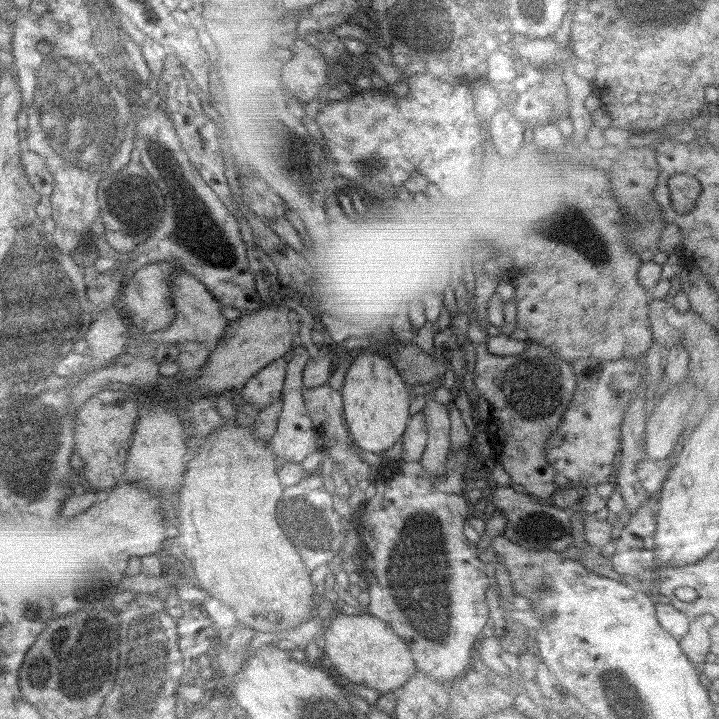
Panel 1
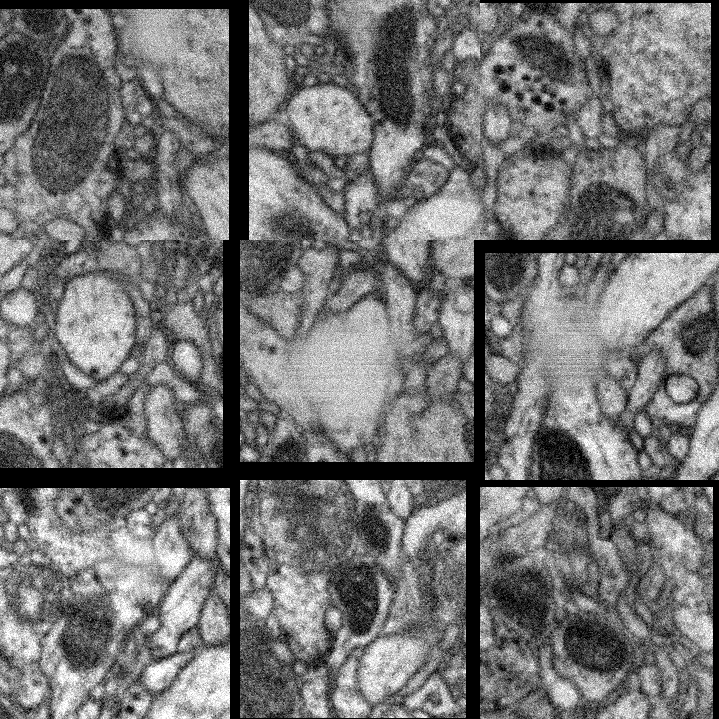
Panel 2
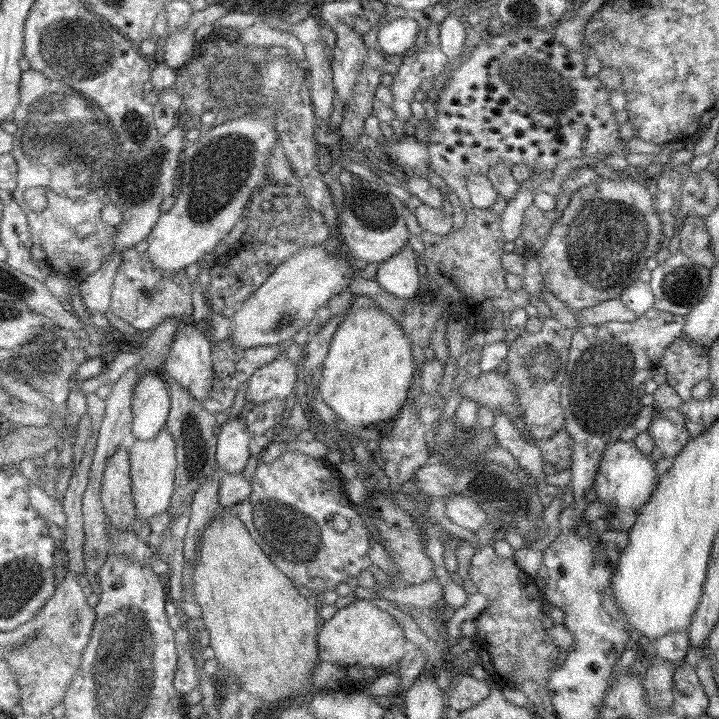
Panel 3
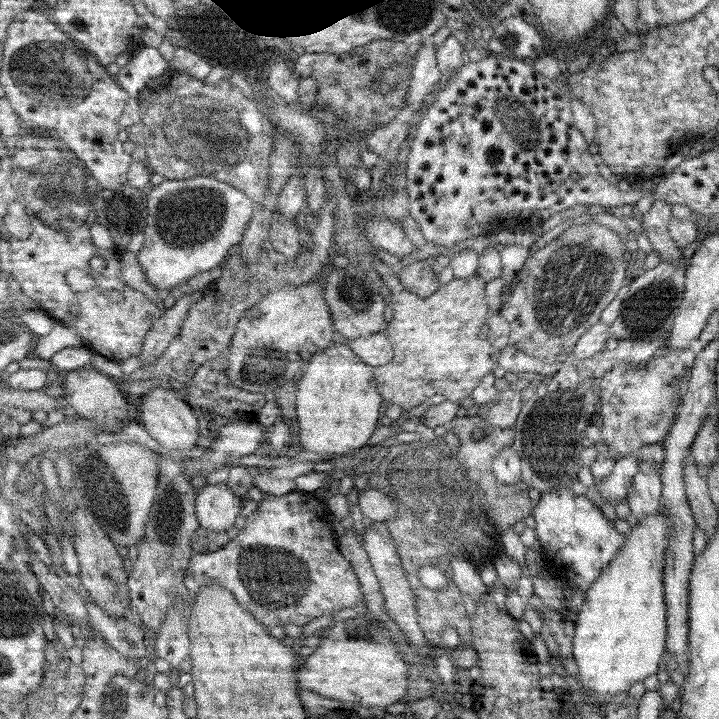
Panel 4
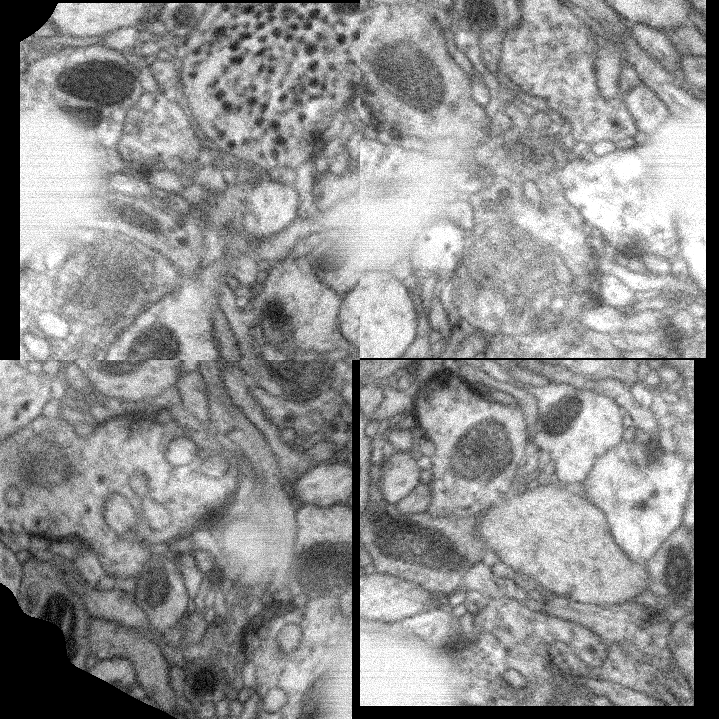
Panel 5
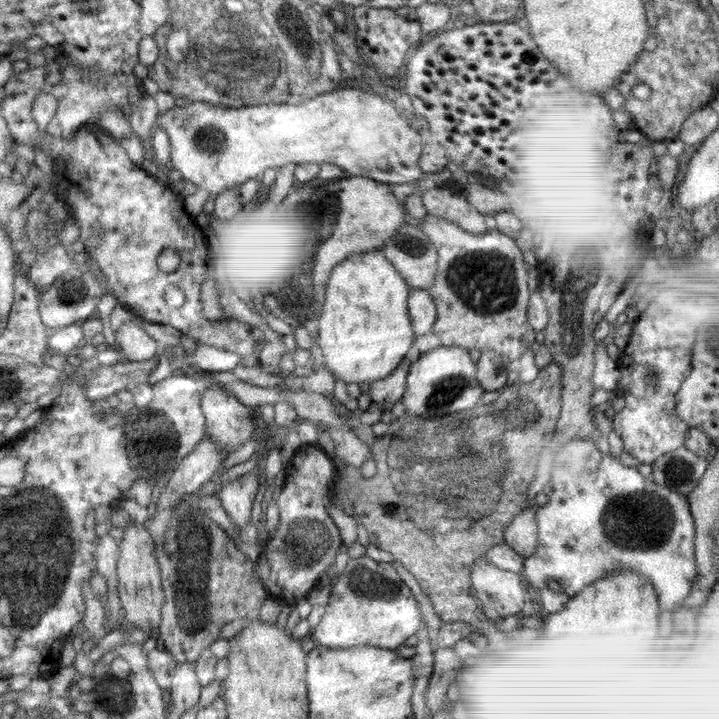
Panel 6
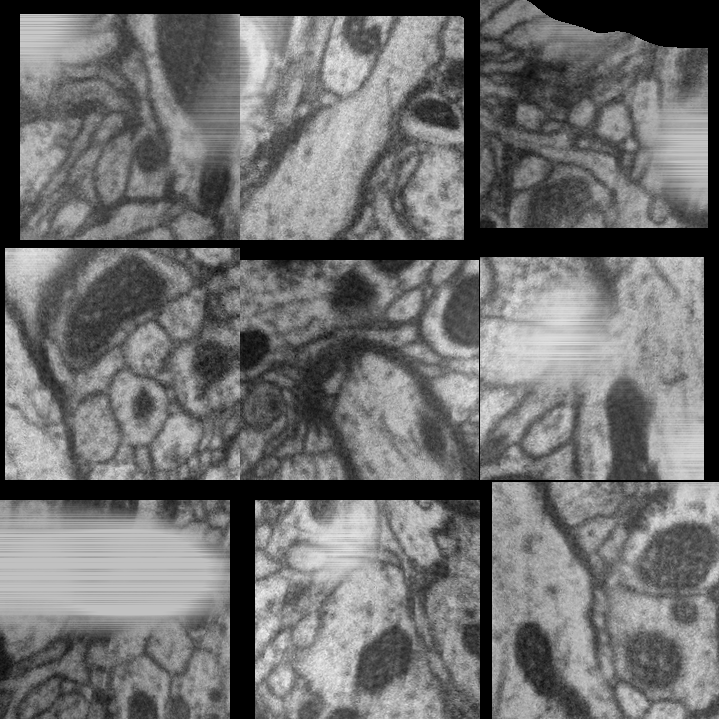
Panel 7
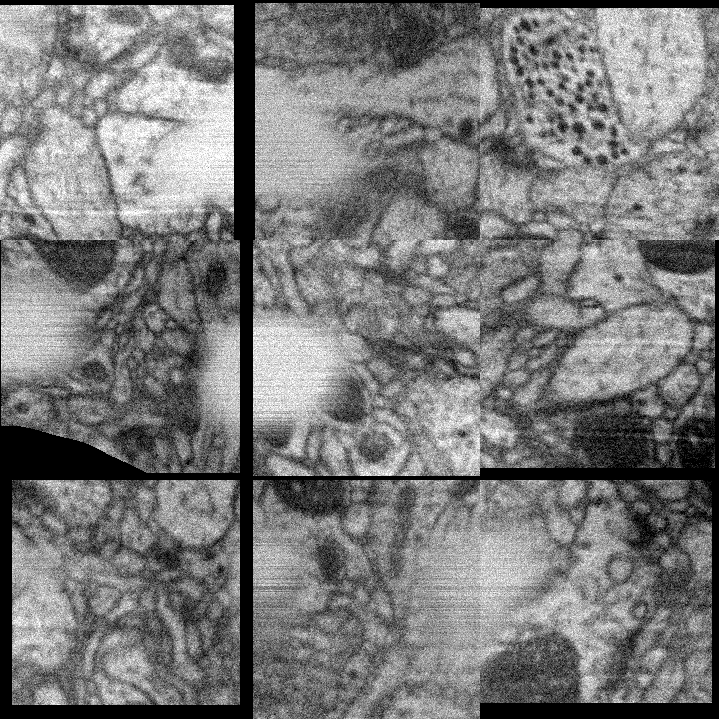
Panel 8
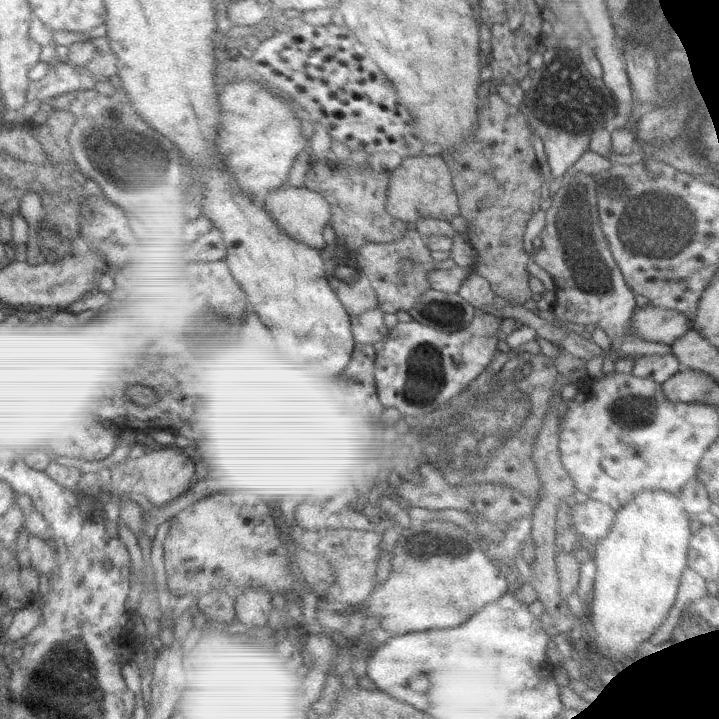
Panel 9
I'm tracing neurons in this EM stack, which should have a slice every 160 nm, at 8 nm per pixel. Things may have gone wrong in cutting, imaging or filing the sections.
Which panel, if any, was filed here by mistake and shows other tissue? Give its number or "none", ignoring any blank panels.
7

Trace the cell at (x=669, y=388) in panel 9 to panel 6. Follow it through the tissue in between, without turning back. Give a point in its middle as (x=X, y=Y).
(x=709, y=504)

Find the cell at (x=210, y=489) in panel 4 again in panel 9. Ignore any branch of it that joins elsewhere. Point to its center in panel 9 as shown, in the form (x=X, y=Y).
(x=252, y=607)

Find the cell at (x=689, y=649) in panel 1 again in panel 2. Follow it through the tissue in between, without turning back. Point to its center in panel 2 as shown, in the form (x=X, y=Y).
(x=650, y=373)

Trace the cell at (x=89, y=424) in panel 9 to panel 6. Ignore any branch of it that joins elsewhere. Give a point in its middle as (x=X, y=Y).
(x=138, y=344)

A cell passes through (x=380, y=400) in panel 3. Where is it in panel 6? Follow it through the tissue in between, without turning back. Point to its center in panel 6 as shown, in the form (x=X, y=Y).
(x=364, y=337)

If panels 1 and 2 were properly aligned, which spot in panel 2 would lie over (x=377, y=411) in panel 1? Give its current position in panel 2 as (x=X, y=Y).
(x=102, y=347)

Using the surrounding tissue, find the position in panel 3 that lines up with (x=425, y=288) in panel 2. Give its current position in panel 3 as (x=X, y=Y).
(x=204, y=371)

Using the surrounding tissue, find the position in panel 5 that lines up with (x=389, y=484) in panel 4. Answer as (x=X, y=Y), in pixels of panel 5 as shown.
(x=477, y=313)

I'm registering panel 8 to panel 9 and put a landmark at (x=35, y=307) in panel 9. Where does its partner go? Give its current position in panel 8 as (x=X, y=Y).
(x=448, y=346)

